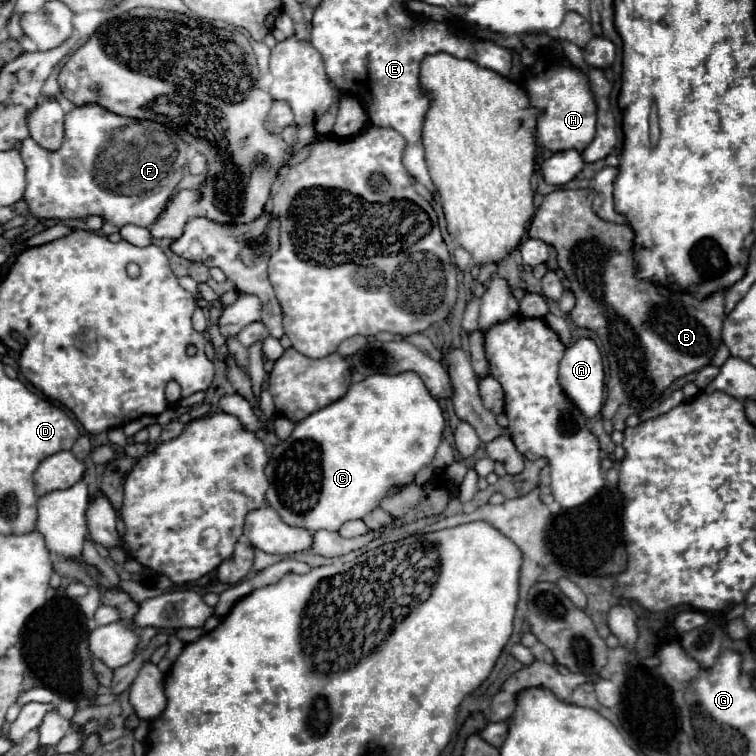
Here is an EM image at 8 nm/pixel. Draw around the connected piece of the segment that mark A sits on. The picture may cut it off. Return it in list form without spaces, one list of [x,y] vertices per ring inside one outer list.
[[[578,338],[566,348],[564,358],[560,360],[560,384],[588,420],[594,418],[602,410],[604,364],[602,364],[602,354],[592,338]]]

